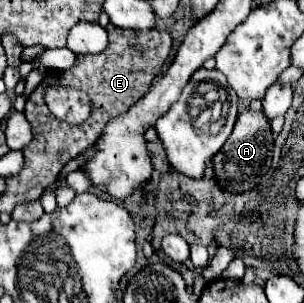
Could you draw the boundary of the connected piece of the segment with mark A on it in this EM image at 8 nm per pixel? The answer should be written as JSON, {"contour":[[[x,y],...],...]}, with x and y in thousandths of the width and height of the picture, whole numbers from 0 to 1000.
{"contour":[[[793,360],[773,426],[727,485],[727,498],[701,518],[701,558],[714,578],[714,604],[740,630],[766,637],[806,637],[832,624],[859,584],[878,571],[891,545],[891,479],[905,465],[905,446],[891,432],[885,393],[859,366],[826,366],[826,360]]]}

